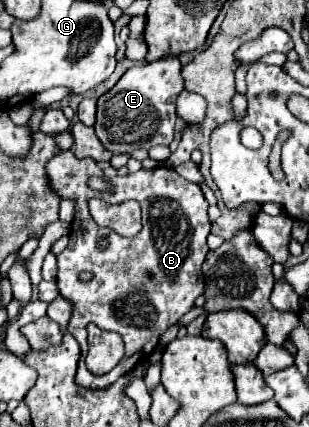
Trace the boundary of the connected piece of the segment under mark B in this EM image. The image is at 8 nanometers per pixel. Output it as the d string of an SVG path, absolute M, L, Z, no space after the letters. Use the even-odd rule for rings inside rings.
M62 151L56 153L56 157L52 157L46 165L46 173L48 173L48 183L52 187L52 191L60 197L60 199L72 199L76 203L76 217L72 221L72 233L70 233L70 243L68 247L58 255L58 289L60 295L66 297L72 303L72 317L68 321L68 333L74 335L82 347L82 357L78 363L78 371L76 371L76 383L88 389L100 389L100 387L108 387L110 383L114 383L118 377L126 375L128 371L132 371L138 363L142 363L158 345L160 335L174 325L186 311L190 311L194 307L194 299L198 295L204 293L204 277L202 277L202 263L206 259L208 253L208 245L206 245L206 237L210 233L210 219L208 219L208 201L204 199L204 193L200 189L198 183L188 183L184 181L184 177L180 177L174 169L170 167L156 167L152 171L136 171L136 173L128 173L126 177L114 177L112 183L116 187L114 195L108 193L98 193L92 191L88 187L88 177L96 175L106 179L104 171L100 169L100 165L96 161L92 161L90 157L86 159L76 159L72 151ZM98 197L102 201L120 205L124 201L138 201L142 207L142 231L134 237L122 237L118 233L114 233L108 227L98 227L90 213L88 213L88 199ZM106 239L108 245L104 249L98 247L98 241ZM82 271L90 271L94 277L90 281L80 281L80 273ZM88 323L96 323L100 329L106 331L116 331L122 335L124 345L126 345L126 353L122 357L122 361L106 375L96 377L86 369L86 325Z

